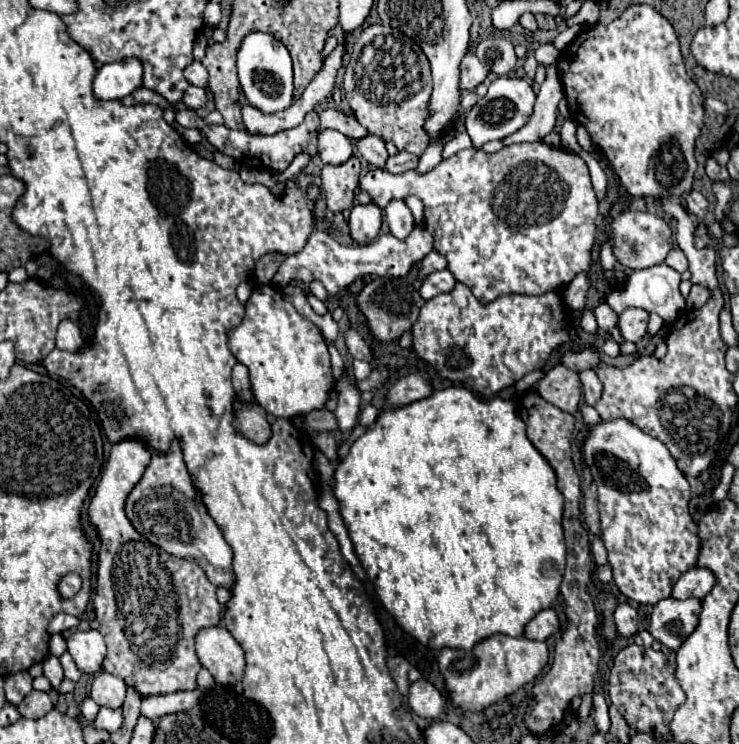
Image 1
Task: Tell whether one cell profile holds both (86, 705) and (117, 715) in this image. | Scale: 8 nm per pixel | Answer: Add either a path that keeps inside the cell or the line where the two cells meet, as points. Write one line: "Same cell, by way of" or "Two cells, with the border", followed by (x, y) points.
Two cells, with the border (93, 724), (94, 721), (97, 719), (97, 716), (99, 715), (101, 708)

